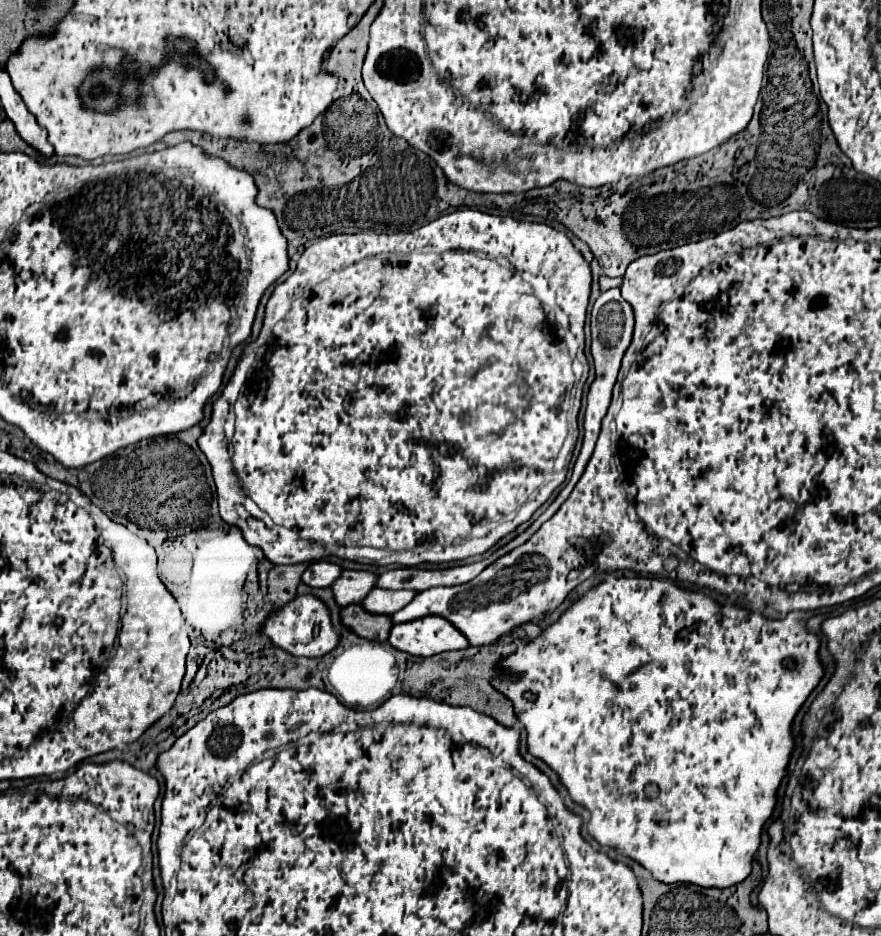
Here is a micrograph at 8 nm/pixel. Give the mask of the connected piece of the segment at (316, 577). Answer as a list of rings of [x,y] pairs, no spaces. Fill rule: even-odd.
[[[316,561],[310,563],[304,571],[302,581],[310,587],[330,587],[342,575],[342,567],[330,561]]]

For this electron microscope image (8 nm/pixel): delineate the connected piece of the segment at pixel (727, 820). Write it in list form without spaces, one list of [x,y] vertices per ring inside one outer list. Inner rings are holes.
[[[620,577],[614,581],[604,581],[598,587],[590,589],[538,639],[522,645],[514,655],[506,657],[500,665],[510,673],[520,673],[520,679],[494,679],[494,687],[514,703],[520,723],[528,731],[528,751],[534,757],[546,761],[560,775],[562,783],[576,803],[582,803],[586,809],[590,809],[592,817],[588,821],[588,833],[600,845],[614,847],[624,855],[636,859],[662,883],[694,883],[700,887],[724,889],[744,881],[752,869],[752,859],[760,845],[762,827],[772,815],[772,809],[776,805],[776,789],[784,777],[792,753],[792,719],[824,673],[818,661],[818,647],[820,639],[808,633],[800,621],[764,619],[740,607],[720,607],[706,595],[690,593],[666,579]],[[790,659],[796,659],[796,669],[788,669]],[[648,783],[656,783],[660,787],[656,799],[648,799],[644,795],[644,787]]]

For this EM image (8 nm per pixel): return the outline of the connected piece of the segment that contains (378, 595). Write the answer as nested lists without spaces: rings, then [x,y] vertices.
[[[372,589],[372,593],[368,593],[368,597],[362,601],[364,607],[368,607],[370,613],[380,613],[380,615],[392,615],[400,609],[404,609],[418,593],[410,591],[410,589]]]

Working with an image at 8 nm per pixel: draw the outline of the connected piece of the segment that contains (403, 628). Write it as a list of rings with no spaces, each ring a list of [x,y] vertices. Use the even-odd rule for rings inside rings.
[[[426,615],[392,627],[388,643],[404,653],[432,657],[442,651],[468,649],[468,639],[444,617]]]

